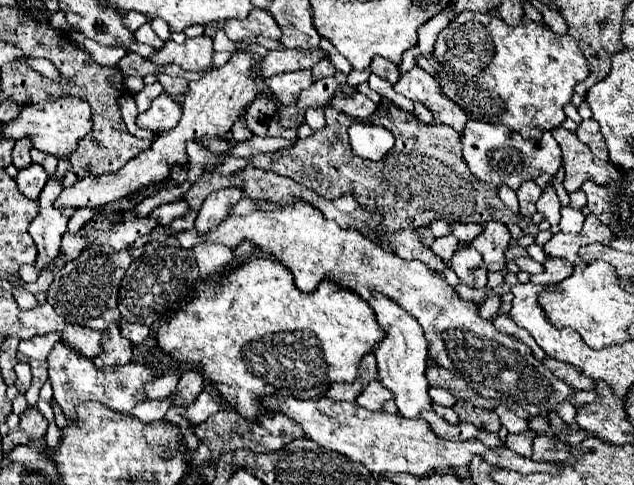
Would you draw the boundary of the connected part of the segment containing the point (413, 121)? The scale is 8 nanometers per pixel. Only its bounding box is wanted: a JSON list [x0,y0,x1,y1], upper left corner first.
[249,106,539,236]

